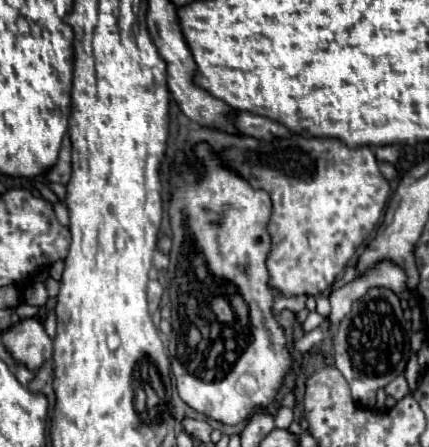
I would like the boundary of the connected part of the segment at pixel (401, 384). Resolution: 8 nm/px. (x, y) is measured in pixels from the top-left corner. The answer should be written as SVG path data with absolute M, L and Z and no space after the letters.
M397 377L395 381L391 381L391 385L385 387L385 393L387 393L389 397L393 397L395 401L399 401L399 399L403 399L405 395L409 395L411 391L409 391L407 379L405 379L405 377Z

